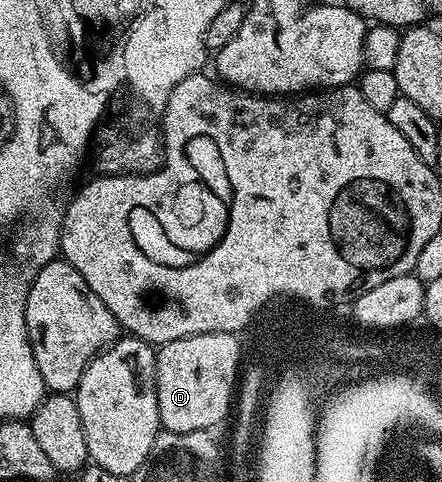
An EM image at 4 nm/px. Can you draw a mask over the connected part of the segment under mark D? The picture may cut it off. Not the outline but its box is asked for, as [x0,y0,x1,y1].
[156,332,242,433]

